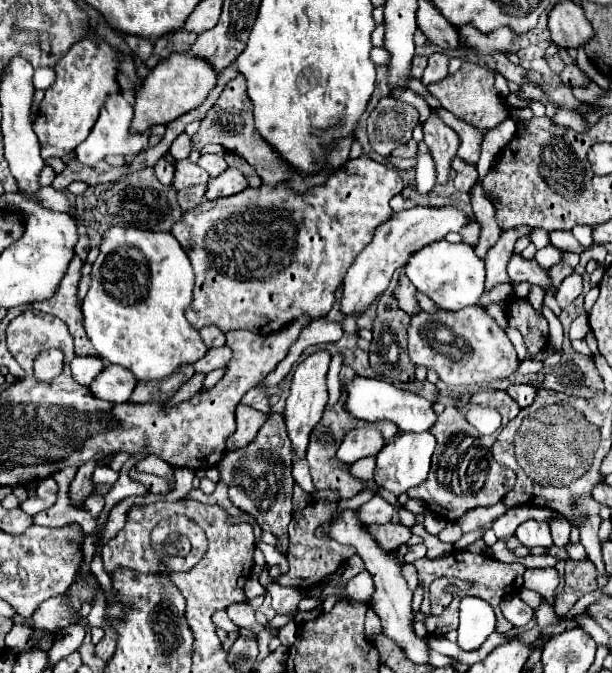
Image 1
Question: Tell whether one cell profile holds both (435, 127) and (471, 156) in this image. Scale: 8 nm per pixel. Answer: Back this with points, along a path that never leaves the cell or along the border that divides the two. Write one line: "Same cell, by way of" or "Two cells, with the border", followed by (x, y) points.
Two cells, with the border (435, 108), (441, 120), (445, 124), (452, 126), (459, 135), (460, 144), (456, 157)

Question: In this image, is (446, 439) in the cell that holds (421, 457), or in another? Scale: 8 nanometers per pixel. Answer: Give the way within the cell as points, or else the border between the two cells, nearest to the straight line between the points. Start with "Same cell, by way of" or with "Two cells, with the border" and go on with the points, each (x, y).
Two cells, with the border (407, 493), (411, 488), (420, 486), (428, 478), (432, 455), (436, 448), (436, 438), (431, 430)

